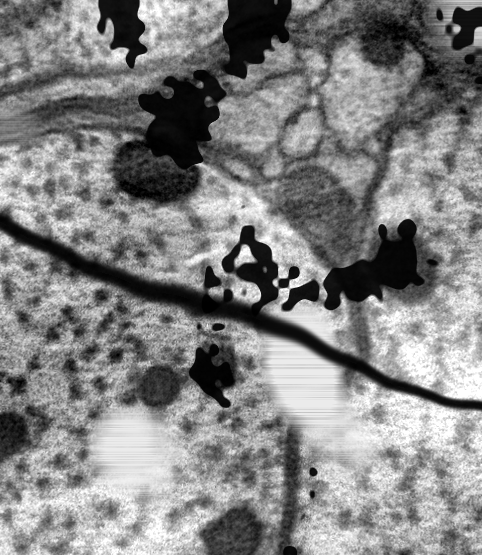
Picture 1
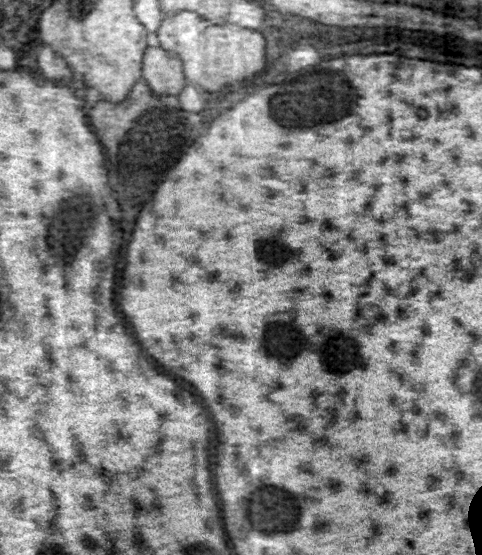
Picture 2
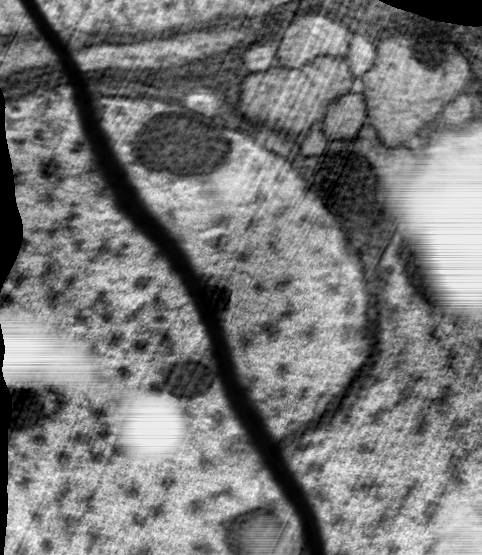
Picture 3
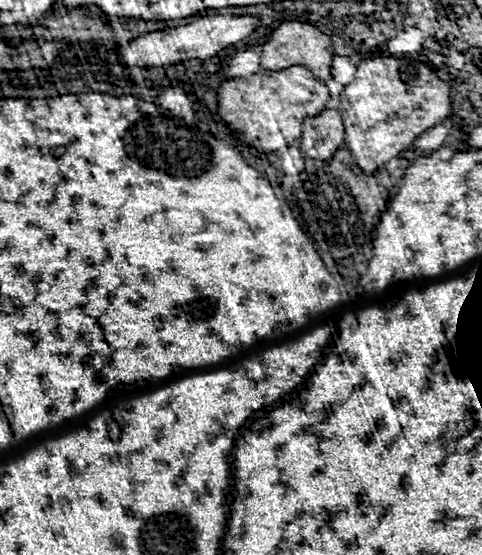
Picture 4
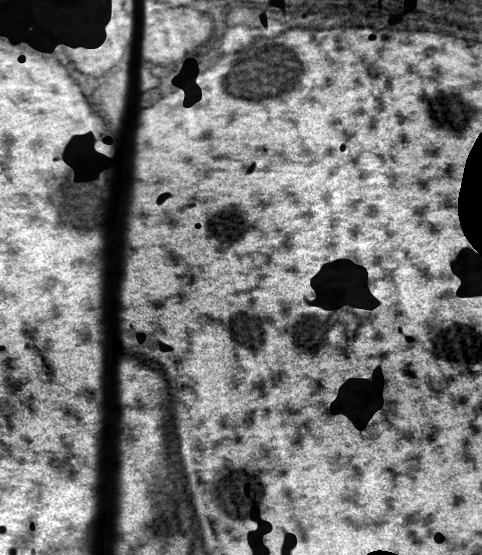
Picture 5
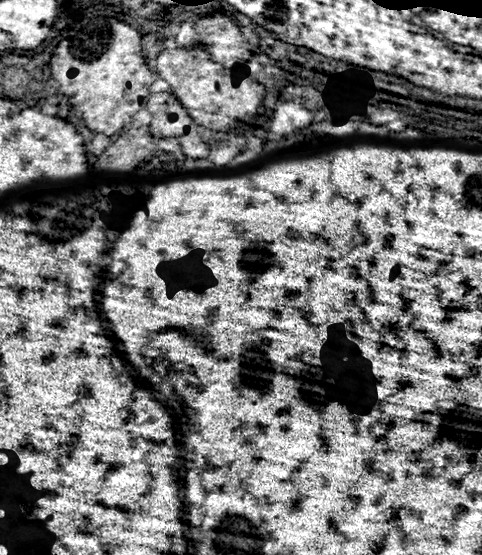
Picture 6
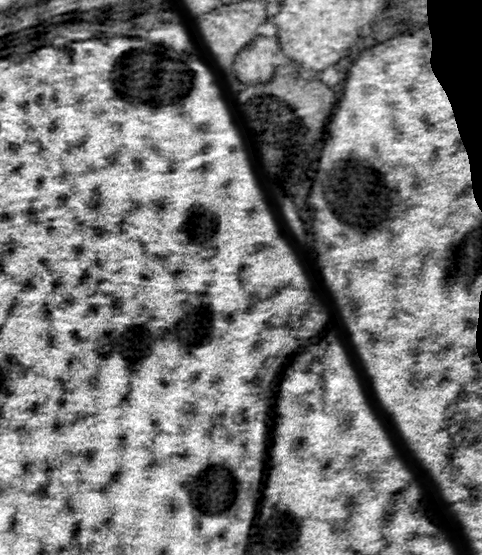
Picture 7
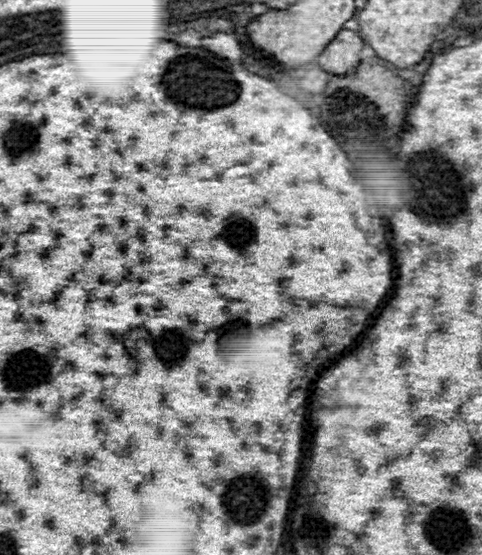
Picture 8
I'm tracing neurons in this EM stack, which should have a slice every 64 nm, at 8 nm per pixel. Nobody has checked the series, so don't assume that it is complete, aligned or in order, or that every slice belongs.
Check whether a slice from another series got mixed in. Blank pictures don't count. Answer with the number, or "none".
none

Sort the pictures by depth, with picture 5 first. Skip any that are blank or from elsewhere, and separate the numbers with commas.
5, 8, 6, 7, 1, 3, 2, 4

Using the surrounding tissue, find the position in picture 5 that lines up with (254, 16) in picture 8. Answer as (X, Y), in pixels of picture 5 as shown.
(205, 11)

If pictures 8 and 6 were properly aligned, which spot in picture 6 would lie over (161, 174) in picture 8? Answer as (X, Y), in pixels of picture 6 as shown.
(336, 203)

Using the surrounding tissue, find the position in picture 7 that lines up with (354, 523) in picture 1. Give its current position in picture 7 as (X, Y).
(335, 474)

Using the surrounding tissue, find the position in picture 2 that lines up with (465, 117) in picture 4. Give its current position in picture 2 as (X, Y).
(22, 42)

